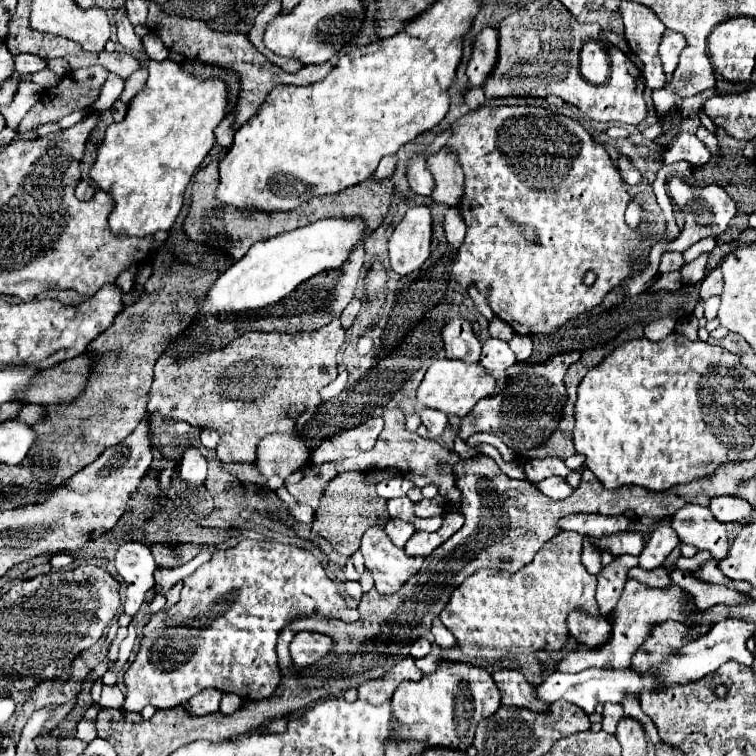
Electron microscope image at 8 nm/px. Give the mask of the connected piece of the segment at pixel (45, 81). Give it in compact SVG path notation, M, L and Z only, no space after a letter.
M46 68L44 70L32 74L13 73L12 76L10 76L8 79L11 78L15 79L18 82L27 81L27 80L33 81L41 85L43 89L50 89L51 87L57 86L57 84L61 79L61 76L57 75L52 70Z

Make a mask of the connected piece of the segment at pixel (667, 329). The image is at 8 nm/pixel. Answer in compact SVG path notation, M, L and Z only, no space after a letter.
M657 319L645 327L645 337L651 341L661 341L675 329L675 319Z

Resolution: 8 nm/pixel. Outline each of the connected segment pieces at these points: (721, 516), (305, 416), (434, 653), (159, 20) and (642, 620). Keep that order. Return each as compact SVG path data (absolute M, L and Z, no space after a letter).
M715 497L709 505L711 513L721 523L747 523L753 507L743 497Z
M363 245L361 249L353 249L353 257L341 267L341 277L337 279L335 289L335 301L333 311L337 311L337 317L311 333L263 333L263 331L249 331L231 341L225 349L189 357L183 363L173 363L173 353L165 353L155 363L155 379L149 391L149 413L161 413L173 419L187 421L193 427L211 427L221 434L221 440L217 445L217 457L223 463L253 463L256 458L256 449L261 437L265 433L289 433L293 429L295 433L303 433L307 429L307 423L315 419L317 407L319 407L319 389L329 385L337 379L337 363L335 363L335 347L343 345L345 331L339 323L341 309L353 299L355 283L359 277L359 271L365 261Z
M435 647L435 649L431 649L431 653L429 653L427 657L415 659L415 665L423 671L423 675L429 675L429 673L437 671L437 665L439 665L439 663L443 663L443 661L445 661L445 657L443 657L443 655L441 655L441 651Z
M149 1L149 17L147 19L149 19L149 29L157 31L157 35L161 37L161 41L165 43L165 47L169 51L177 51L177 53L185 55L187 59L201 61L205 65L217 65L221 69L229 69L229 71L237 73L239 83L241 83L241 91L239 91L239 99L237 99L237 107L235 107L233 129L239 129L259 109L259 105L265 101L265 97L269 95L269 91L275 85L311 85L311 83L323 81L329 75L329 71L335 67L331 61L325 61L319 65L307 65L297 73L287 73L281 67L275 67L273 63L269 63L265 59L265 55L259 53L251 45L247 35L219 33L219 31L209 29L205 25L205 21L165 15L155 1Z
M629 579L625 583L625 589L619 597L619 603L615 607L615 623L613 623L613 635L609 639L609 643L605 643L599 649L585 649L583 645L579 645L577 651L567 653L567 657L557 665L557 669L561 669L563 673L579 673L583 669L589 667L601 667L601 669L623 669L625 665L631 665L631 657L637 651L637 647L641 645L641 641L645 641L647 633L653 629L655 623L673 619L679 621L687 627L693 625L691 617L685 613L685 607L693 603L691 595L681 589L681 587L669 587L669 589L655 589L655 587L647 587L635 579Z

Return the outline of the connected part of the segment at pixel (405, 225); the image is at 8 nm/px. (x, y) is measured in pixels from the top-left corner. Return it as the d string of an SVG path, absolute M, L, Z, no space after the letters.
M411 207L389 239L389 261L397 275L419 269L431 253L431 213L427 207Z

